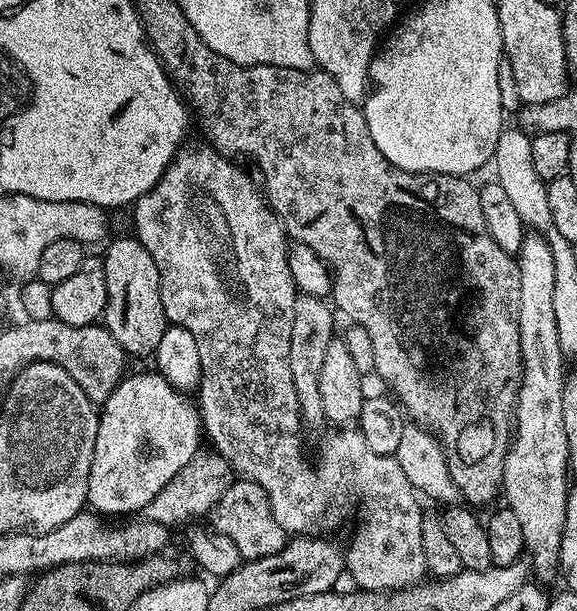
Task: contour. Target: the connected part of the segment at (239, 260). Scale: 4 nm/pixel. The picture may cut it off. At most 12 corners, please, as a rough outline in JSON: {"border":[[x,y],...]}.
{"border":[[183,146],[133,204],[200,349],[213,450],[287,533],[334,527],[364,591],[428,572],[423,504],[357,426],[302,456],[288,236]]}

